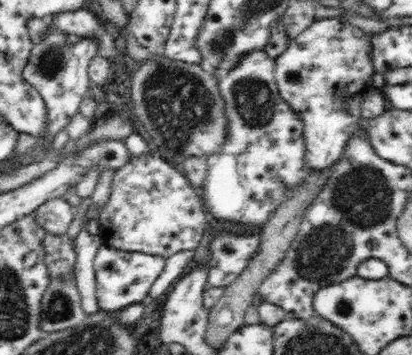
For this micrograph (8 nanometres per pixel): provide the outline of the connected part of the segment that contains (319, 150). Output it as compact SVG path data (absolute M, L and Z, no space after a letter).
M322 19L307 27L296 39L289 41L288 48L275 59L274 77L280 97L300 115L304 137L304 166L308 170L322 171L334 165L341 157L345 145L352 137L354 130L362 122L360 116L365 92L372 87L372 76L375 72L371 53L374 44L371 37L360 28L338 21Z

